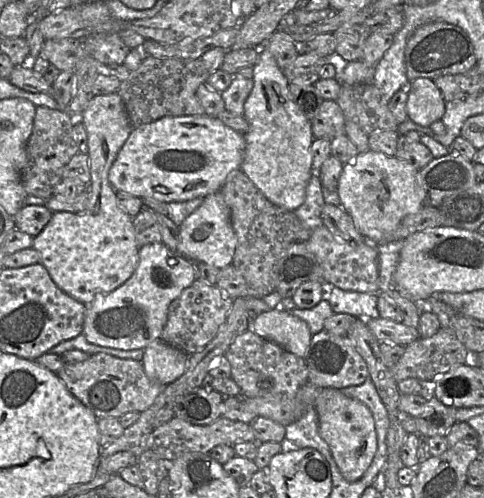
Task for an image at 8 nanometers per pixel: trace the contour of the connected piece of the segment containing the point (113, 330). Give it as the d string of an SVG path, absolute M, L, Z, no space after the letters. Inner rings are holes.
M162 242L152 243L152 244L147 244L142 246L139 250L139 262L131 277L126 282L124 282L121 286L116 288L114 291L107 294L97 295L94 301L88 306L88 309L85 314L84 326L83 326L84 336L90 343L104 346L104 347L111 347L120 350L145 349L153 341L160 339L162 331L168 320L168 311L169 311L170 304L172 303L172 301L178 298L182 293L182 291L185 288L189 287L196 280L196 278L197 278L197 271L195 267L195 262L189 260L186 257L181 256L178 253L173 252L164 243Z

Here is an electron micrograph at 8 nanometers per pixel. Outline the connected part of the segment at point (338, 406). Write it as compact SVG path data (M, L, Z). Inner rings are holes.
M331 387L320 391L312 407L318 415L319 433L329 445L343 477L349 482L360 479L377 451L377 434L370 409L361 401L345 395L340 389Z

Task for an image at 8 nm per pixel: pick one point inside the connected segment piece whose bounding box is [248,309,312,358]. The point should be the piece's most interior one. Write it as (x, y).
(291, 332)

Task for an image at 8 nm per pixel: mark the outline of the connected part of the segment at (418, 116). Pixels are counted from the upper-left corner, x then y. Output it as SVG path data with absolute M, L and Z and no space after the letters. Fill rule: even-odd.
M416 78L405 86L408 87L406 111L410 120L429 127L442 118L446 101L432 79Z

